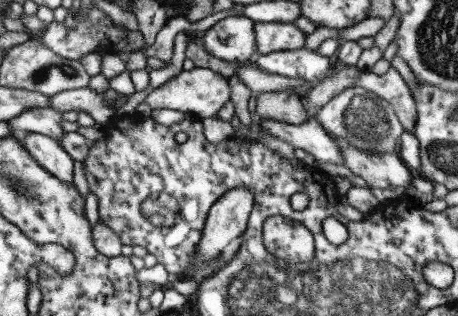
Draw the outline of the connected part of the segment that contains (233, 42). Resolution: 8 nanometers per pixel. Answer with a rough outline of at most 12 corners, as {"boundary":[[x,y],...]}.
{"boundary":[[228,16],[204,31],[212,56],[253,60],[256,21]]}

